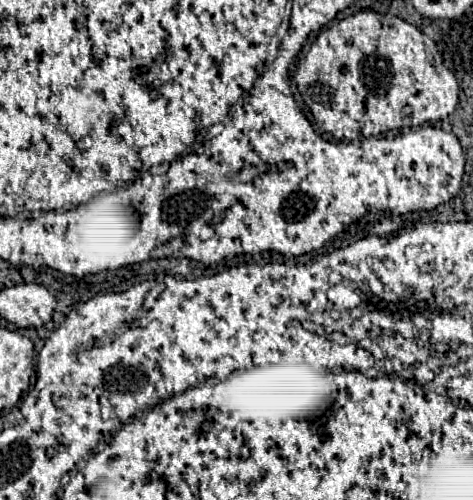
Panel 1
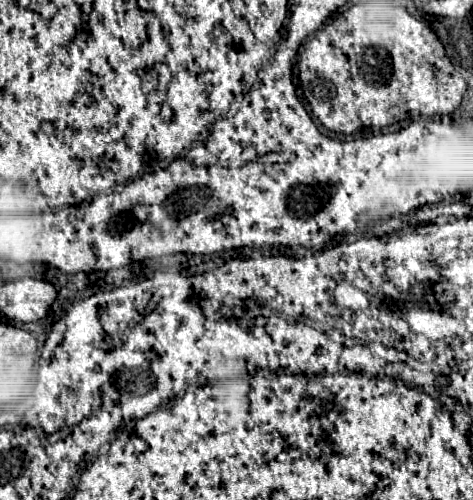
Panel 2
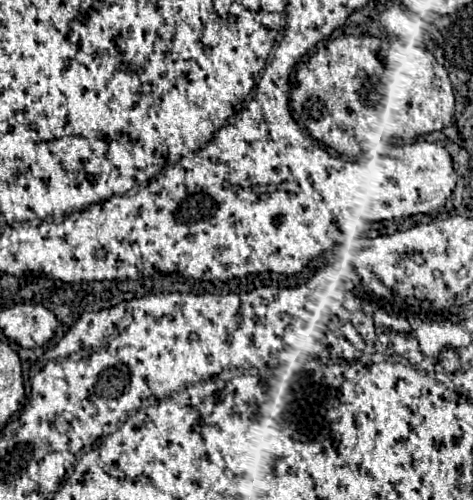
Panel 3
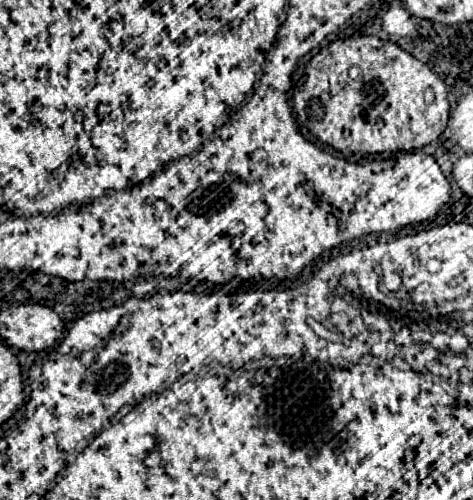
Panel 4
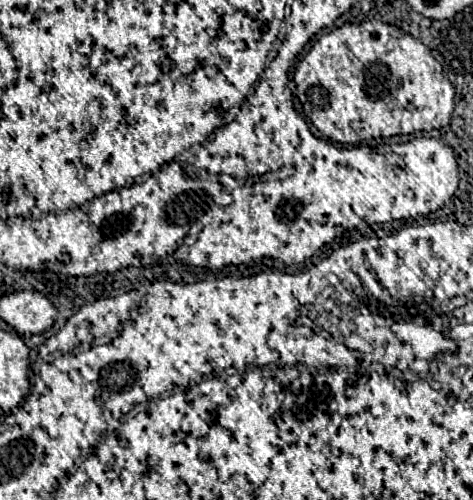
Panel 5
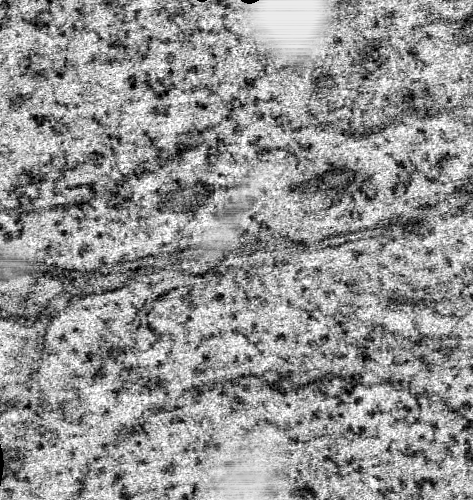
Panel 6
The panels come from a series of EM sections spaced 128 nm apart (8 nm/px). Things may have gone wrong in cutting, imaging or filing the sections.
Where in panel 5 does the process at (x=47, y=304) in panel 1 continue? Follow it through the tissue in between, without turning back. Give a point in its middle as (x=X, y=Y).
(x=30, y=313)

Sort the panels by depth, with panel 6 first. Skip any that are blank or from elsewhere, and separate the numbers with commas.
6, 2, 1, 5, 3, 4

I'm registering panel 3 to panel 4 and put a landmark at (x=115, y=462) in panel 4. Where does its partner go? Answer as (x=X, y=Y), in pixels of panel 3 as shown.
(x=113, y=467)

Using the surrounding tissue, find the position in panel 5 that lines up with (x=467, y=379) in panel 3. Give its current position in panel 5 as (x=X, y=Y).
(x=465, y=384)

